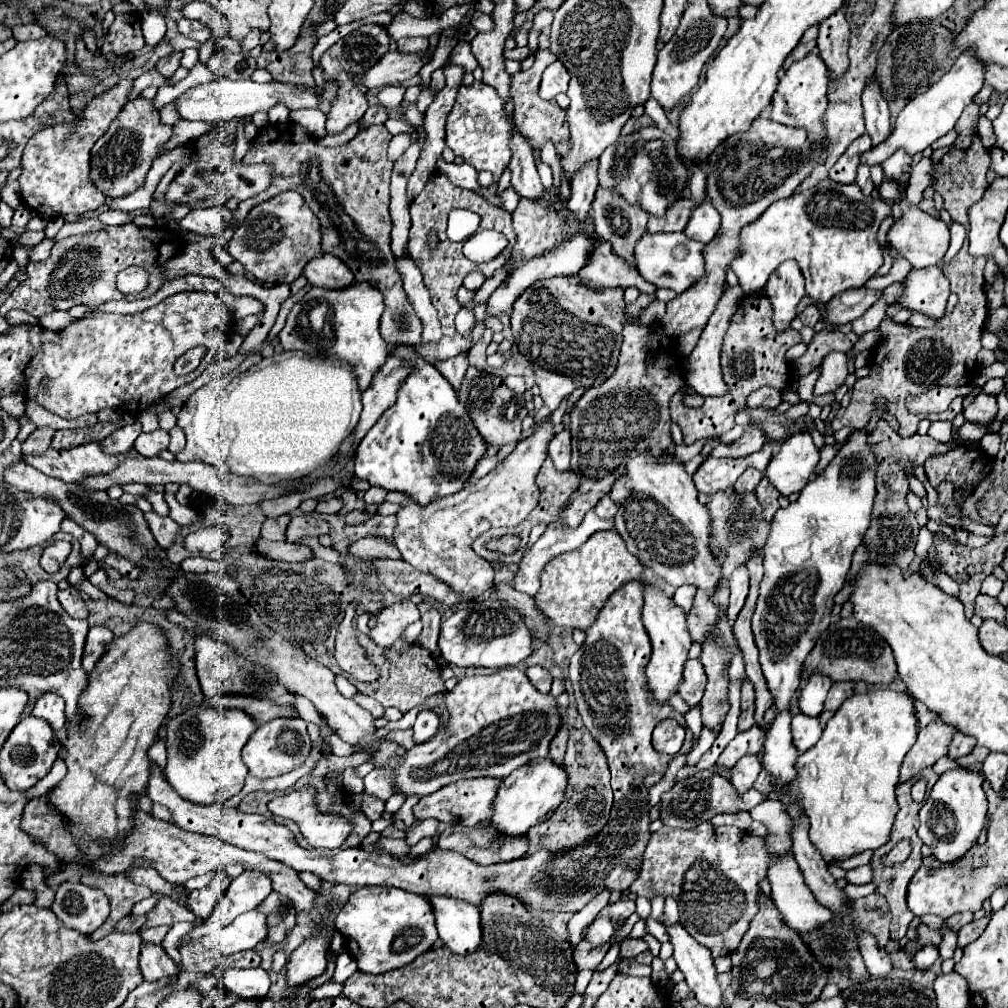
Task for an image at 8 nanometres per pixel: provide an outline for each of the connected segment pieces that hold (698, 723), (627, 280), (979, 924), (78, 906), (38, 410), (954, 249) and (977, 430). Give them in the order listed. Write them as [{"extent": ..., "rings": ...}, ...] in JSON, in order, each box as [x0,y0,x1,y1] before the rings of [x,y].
[{"extent":[685,704,703,747],"rings":[[[699,704],[690,707],[689,711],[685,715],[685,720],[687,723],[687,727],[693,733],[694,736],[693,747],[694,747],[698,741],[703,726],[702,718],[701,718],[701,707]]]},{"extent":[578,241,656,293],"rings":[[[598,241],[594,253],[590,255],[588,265],[578,273],[584,285],[592,289],[606,289],[606,287],[636,287],[640,293],[656,293],[656,287],[646,283],[640,273],[632,267],[626,265],[614,251],[612,245],[606,241]]]},{"extent":[958,917,988,947],"rings":[[[988,917],[984,919],[976,919],[968,925],[964,925],[960,931],[958,931],[958,947],[966,947],[968,943],[972,943],[974,939],[978,939],[982,935],[982,931],[986,929],[988,925]]]},{"extent":[52,881,110,935],"rings":[[[66,881],[56,891],[52,911],[66,927],[92,935],[108,919],[110,905],[102,891],[76,881]]]},{"extent":[26,401,98,429],"rings":[[[26,401],[26,415],[38,425],[38,427],[52,427],[52,429],[78,429],[84,427],[91,427],[98,423],[98,421],[86,421],[86,420],[98,420],[95,414],[85,414],[77,419],[62,419],[50,411],[46,411],[42,405],[38,405],[36,401]]]},{"extent":[943,221,965,264],"rings":[[[953,221],[950,226],[950,245],[943,258],[945,264],[952,261],[956,253],[958,253],[958,251],[961,249],[965,238],[965,227],[960,223]]]},{"extent":[958,423,988,441],"rings":[[[964,423],[962,425],[962,429],[958,431],[958,435],[962,437],[962,439],[970,439],[970,441],[980,441],[982,437],[984,437],[984,433],[986,433],[986,429],[988,429],[988,425],[980,425],[980,423]]]}]

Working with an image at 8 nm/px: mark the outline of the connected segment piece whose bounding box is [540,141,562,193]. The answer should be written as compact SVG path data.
M550 141L544 144L540 157L543 162L551 167L555 192L558 193L562 181L562 167L560 160L557 158L556 148Z

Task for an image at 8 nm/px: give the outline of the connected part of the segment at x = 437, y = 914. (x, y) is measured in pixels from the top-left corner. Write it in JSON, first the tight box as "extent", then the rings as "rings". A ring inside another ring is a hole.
{"extent":[428,897,482,955],"rings":[[[428,897],[442,943],[458,955],[474,953],[482,945],[478,907],[454,897]]]}

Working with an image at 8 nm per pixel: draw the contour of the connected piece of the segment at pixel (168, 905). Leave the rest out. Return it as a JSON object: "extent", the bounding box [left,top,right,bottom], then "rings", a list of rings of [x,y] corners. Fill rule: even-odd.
{"extent":[144,895,196,927],"rings":[[[160,895],[160,901],[158,901],[158,907],[154,911],[150,911],[150,915],[146,915],[146,925],[144,927],[150,927],[150,925],[172,925],[172,923],[178,923],[178,921],[188,921],[192,925],[196,925],[196,915],[190,913],[188,909],[176,905],[170,897],[164,897]]]}

